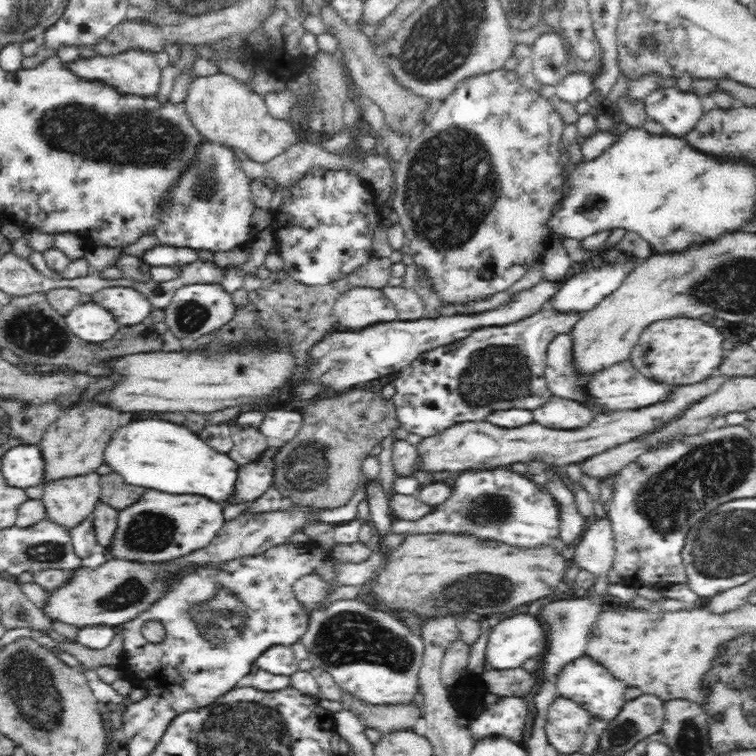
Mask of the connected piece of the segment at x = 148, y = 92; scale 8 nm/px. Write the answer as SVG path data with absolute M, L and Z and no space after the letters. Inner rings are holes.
M126 50L114 56L98 56L69 64L70 69L86 80L101 80L113 86L120 94L155 96L162 86L162 70L153 52Z

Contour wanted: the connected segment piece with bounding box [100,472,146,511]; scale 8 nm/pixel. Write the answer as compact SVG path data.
M114 472L101 476L100 500L118 511L140 501L144 492L144 488L128 488L128 484Z

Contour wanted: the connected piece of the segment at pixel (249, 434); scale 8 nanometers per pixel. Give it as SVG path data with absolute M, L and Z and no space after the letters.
M240 428L232 432L233 445L227 452L228 458L238 468L245 468L258 462L272 447L271 441L256 428Z

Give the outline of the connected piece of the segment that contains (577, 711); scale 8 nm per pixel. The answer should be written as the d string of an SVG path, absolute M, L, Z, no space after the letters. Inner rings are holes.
M560 698L552 704L546 724L548 742L560 754L574 754L583 745L593 716L572 700Z

